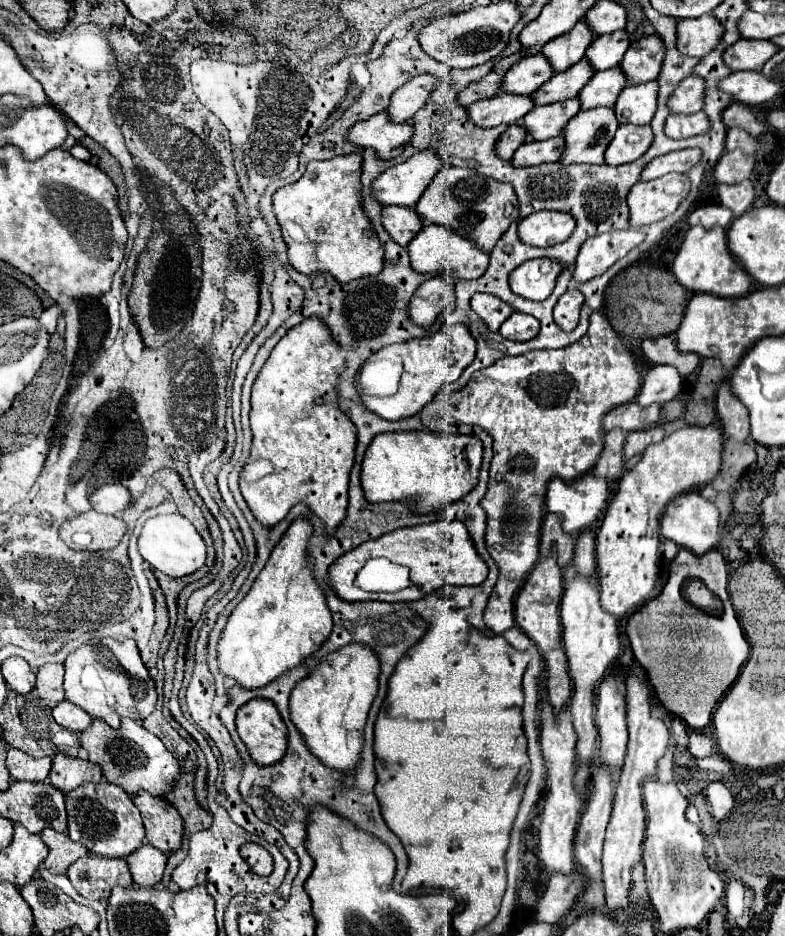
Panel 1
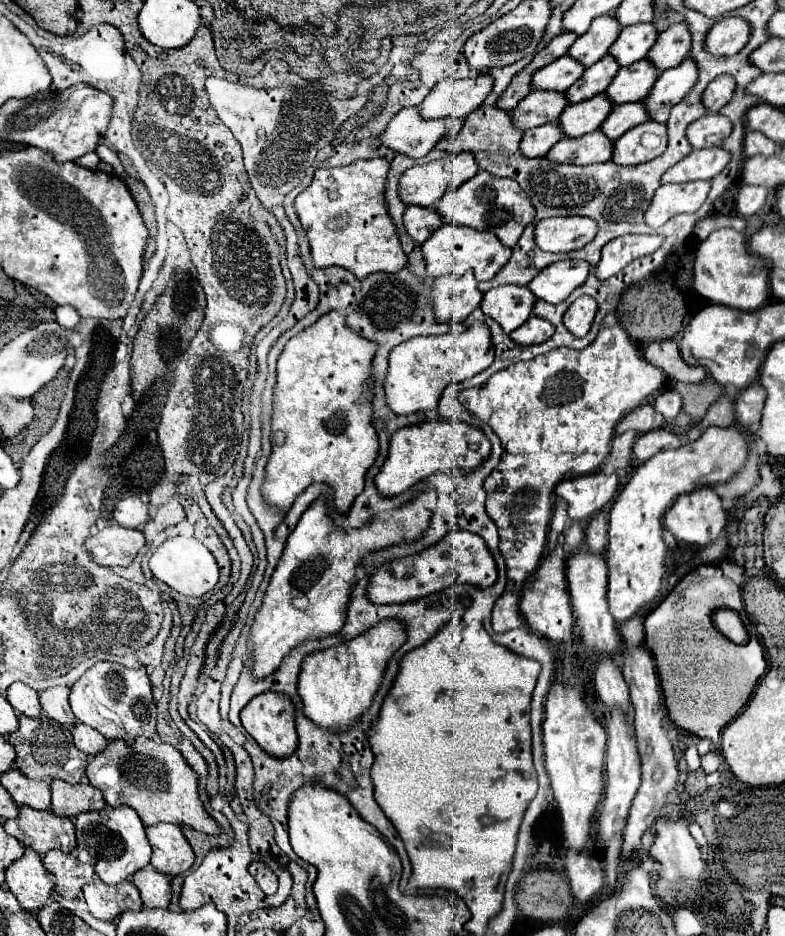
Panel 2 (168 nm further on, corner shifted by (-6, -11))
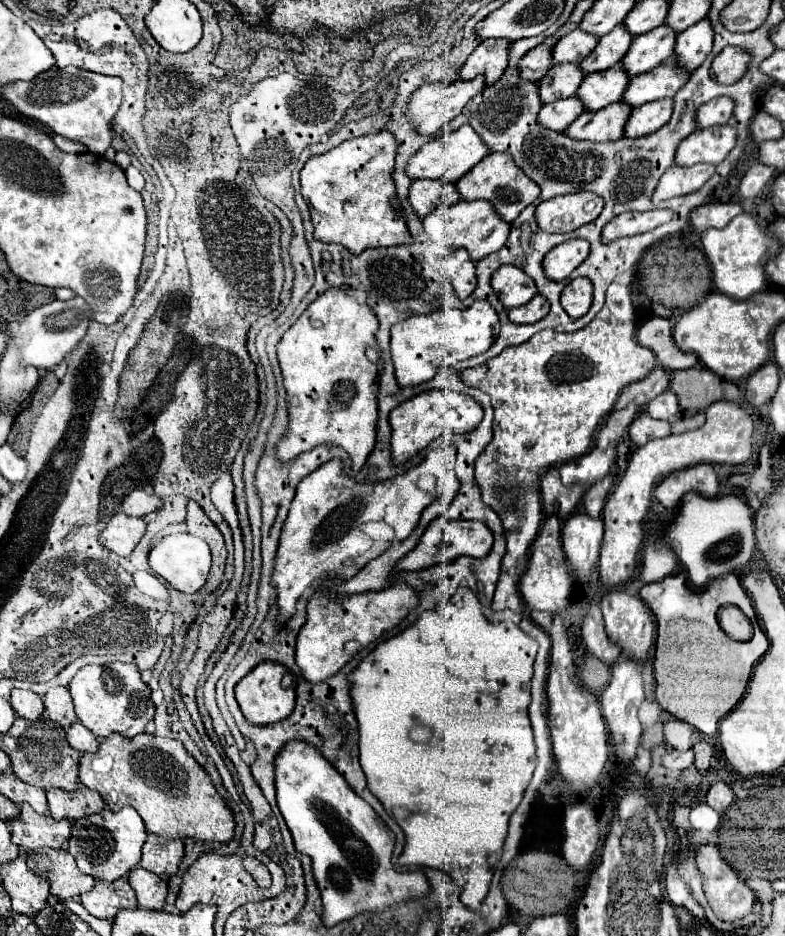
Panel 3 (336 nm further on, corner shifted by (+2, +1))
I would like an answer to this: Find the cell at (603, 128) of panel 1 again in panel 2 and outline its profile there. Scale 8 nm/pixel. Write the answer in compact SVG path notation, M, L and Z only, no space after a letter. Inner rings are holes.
M624 103L624 105L614 105L610 115L604 119L600 131L614 143L624 135L628 129L644 123L648 119L646 109L642 103Z

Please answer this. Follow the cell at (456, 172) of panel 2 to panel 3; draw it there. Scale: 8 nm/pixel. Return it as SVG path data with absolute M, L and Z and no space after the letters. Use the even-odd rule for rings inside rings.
M466 123L460 129L446 133L440 139L432 139L426 145L422 145L422 149L410 159L406 173L412 179L440 179L440 177L444 177L444 179L456 183L476 163L480 163L488 153L490 153L490 149L486 149L486 143L482 143L480 135L476 131L472 131L472 127Z

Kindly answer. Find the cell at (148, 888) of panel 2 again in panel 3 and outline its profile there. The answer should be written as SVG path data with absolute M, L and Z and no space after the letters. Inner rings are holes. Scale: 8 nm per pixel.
M136 867L128 875L128 883L136 891L138 905L150 911L160 911L164 909L166 903L166 881L158 875L152 875L150 871Z

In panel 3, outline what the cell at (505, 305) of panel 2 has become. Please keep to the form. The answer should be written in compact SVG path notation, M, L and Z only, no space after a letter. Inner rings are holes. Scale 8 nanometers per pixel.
M502 265L492 275L492 287L506 309L520 307L536 295L534 279L514 265Z

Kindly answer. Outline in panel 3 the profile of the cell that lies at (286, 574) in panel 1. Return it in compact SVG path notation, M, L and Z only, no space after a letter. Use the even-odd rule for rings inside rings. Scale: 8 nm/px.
M444 445L434 449L420 465L408 469L396 479L376 483L356 483L344 473L344 463L340 459L332 459L302 479L288 519L282 527L272 575L280 609L278 621L282 623L294 615L296 601L314 581L324 581L328 575L348 579L356 575L368 561L386 551L390 543L402 541L414 531L422 511L436 499L436 495L418 489L418 479L422 475L432 473L452 477L456 493L460 489L460 481L452 471L454 459L456 447Z

